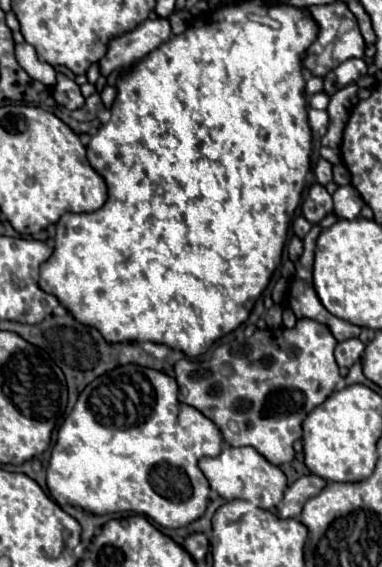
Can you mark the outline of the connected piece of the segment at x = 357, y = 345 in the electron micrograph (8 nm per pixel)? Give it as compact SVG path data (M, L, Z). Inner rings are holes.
M359 339L341 341L335 347L335 361L337 361L337 365L339 367L351 367L351 365L355 365L357 361L361 361L363 349L365 349L365 345Z

